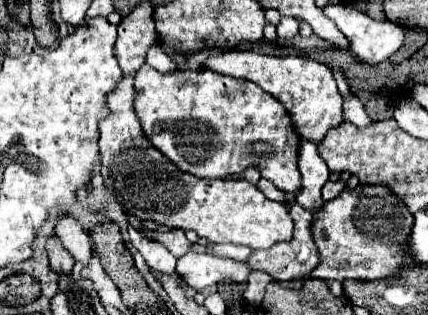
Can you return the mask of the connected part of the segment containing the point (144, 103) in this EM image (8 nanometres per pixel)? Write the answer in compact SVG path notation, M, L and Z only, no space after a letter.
M147 63L137 71L135 77L135 113L143 125L145 135L151 143L167 155L179 169L205 179L225 179L229 175L241 175L247 167L257 167L261 177L269 179L277 189L285 193L299 191L299 169L297 169L297 155L299 155L299 137L295 127L291 125L289 113L283 109L275 97L263 93L259 85L251 81L231 79L227 75L215 73L211 69L199 71L173 71L173 73L159 73L151 69Z

